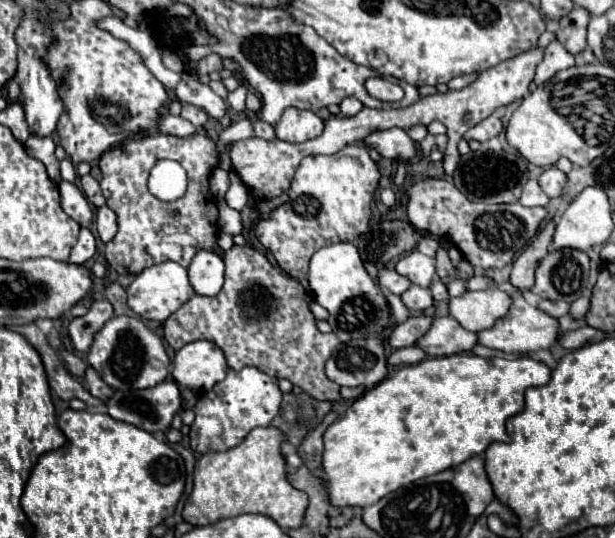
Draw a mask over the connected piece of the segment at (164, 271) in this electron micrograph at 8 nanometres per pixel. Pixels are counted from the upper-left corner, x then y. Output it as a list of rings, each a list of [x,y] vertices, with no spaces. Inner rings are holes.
[[[166,261],[160,265],[152,265],[144,269],[142,273],[138,273],[128,285],[126,293],[128,293],[128,307],[136,315],[140,315],[142,319],[164,323],[172,313],[176,313],[194,295],[194,289],[190,285],[188,271],[174,261]]]

